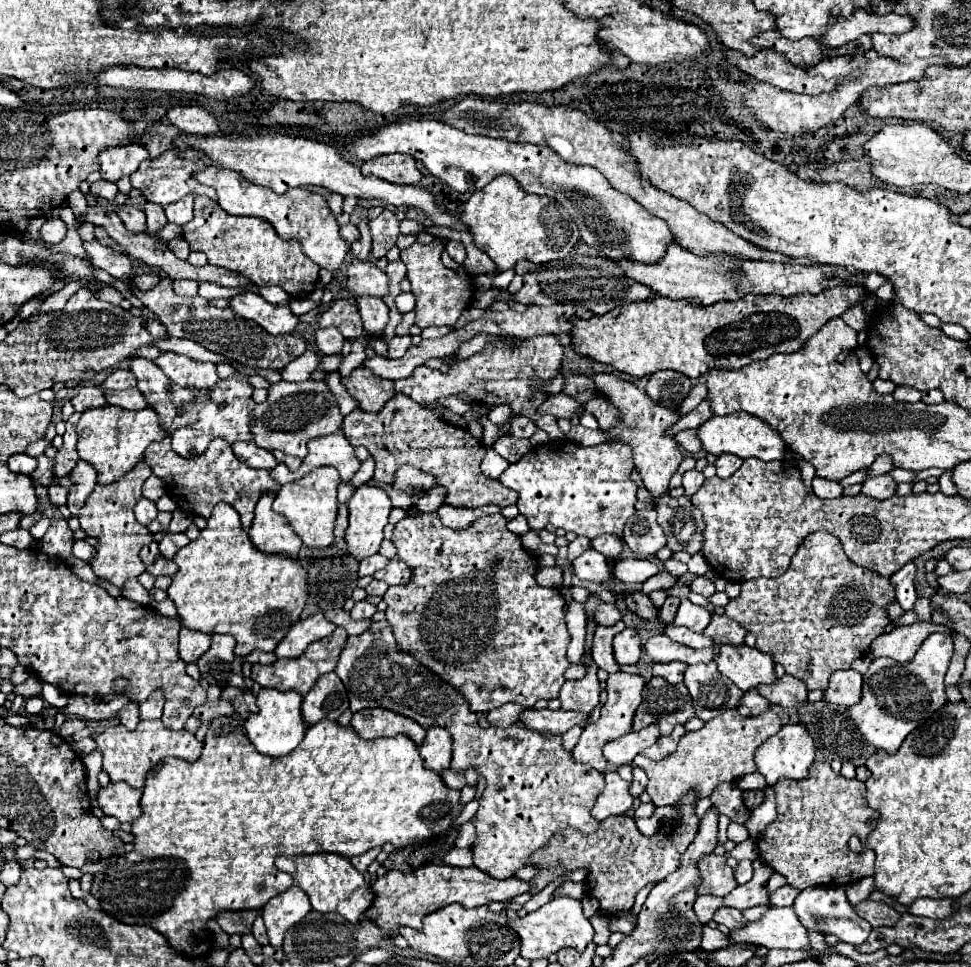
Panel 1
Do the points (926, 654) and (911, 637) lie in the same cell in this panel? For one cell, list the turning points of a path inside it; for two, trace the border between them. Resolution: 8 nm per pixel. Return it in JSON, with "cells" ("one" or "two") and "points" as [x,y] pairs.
{"cells":"two","points":[[872,661],[885,657],[905,663],[913,658],[919,646],[933,632],[940,632],[951,637]]}

